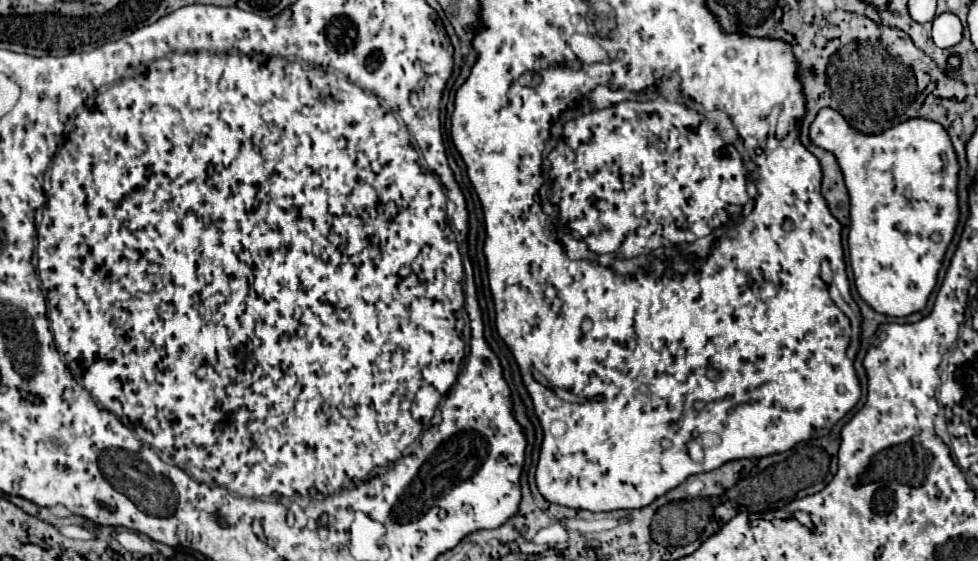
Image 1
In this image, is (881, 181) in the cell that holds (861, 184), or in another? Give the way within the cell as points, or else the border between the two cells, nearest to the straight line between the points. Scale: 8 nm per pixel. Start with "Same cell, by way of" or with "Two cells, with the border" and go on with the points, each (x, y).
Same cell, by way of (863, 186), (869, 179)

